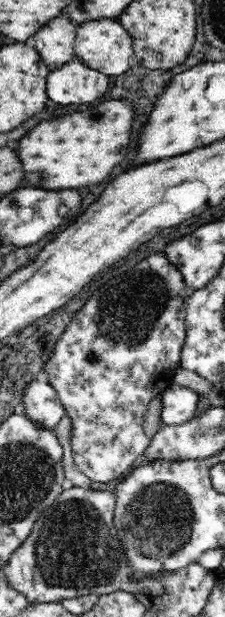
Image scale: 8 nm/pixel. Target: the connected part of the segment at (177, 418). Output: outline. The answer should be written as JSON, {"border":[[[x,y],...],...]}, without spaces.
{"border":[[[172,382],[160,396],[163,425],[177,425],[195,417],[199,397],[201,397],[201,394]]]}

